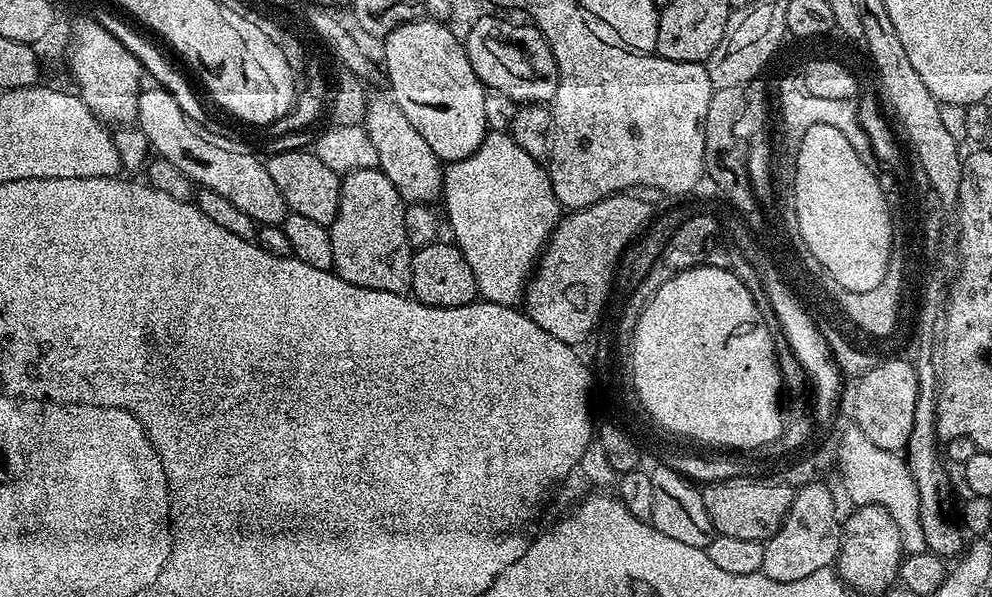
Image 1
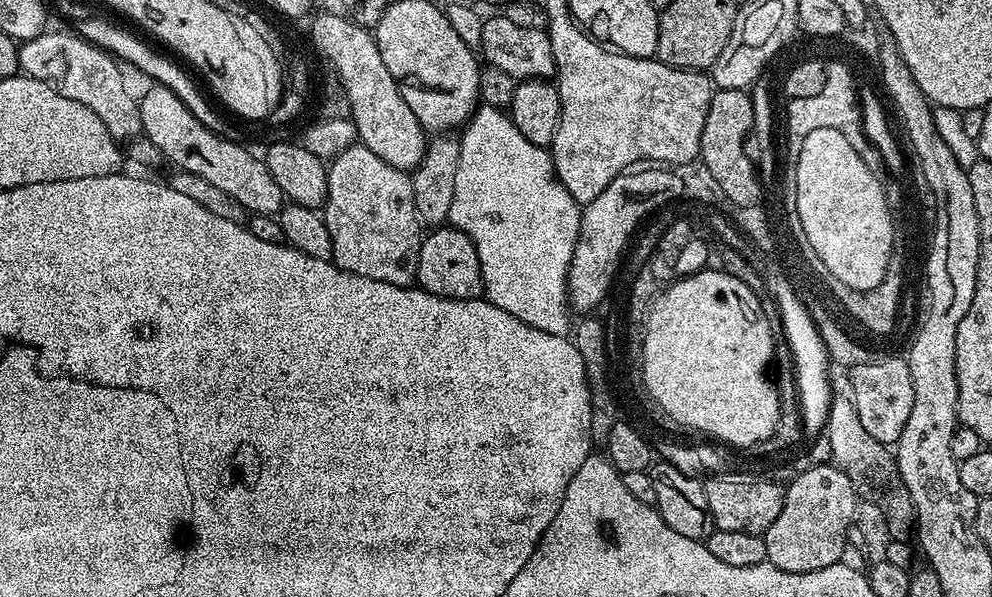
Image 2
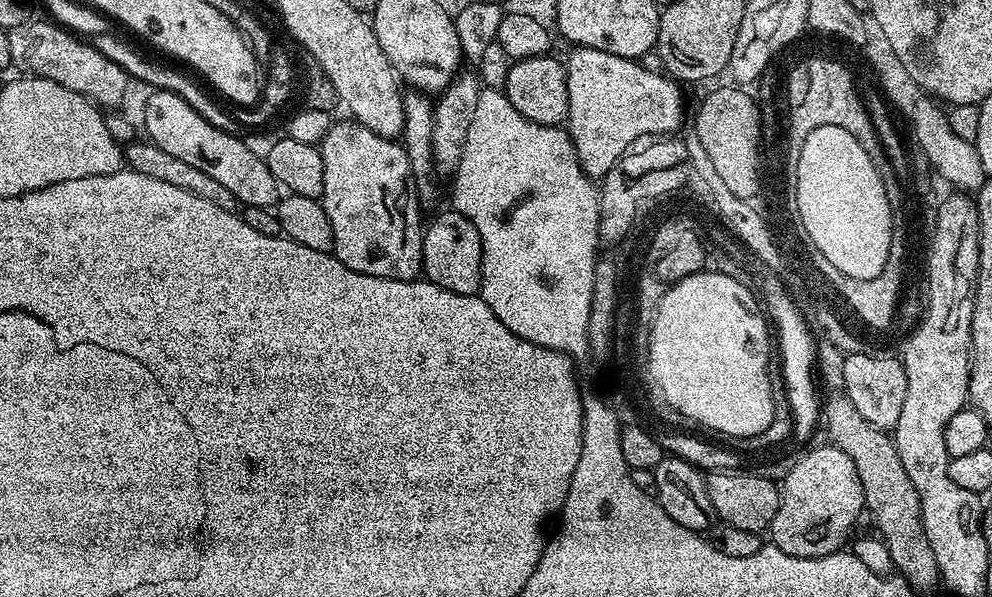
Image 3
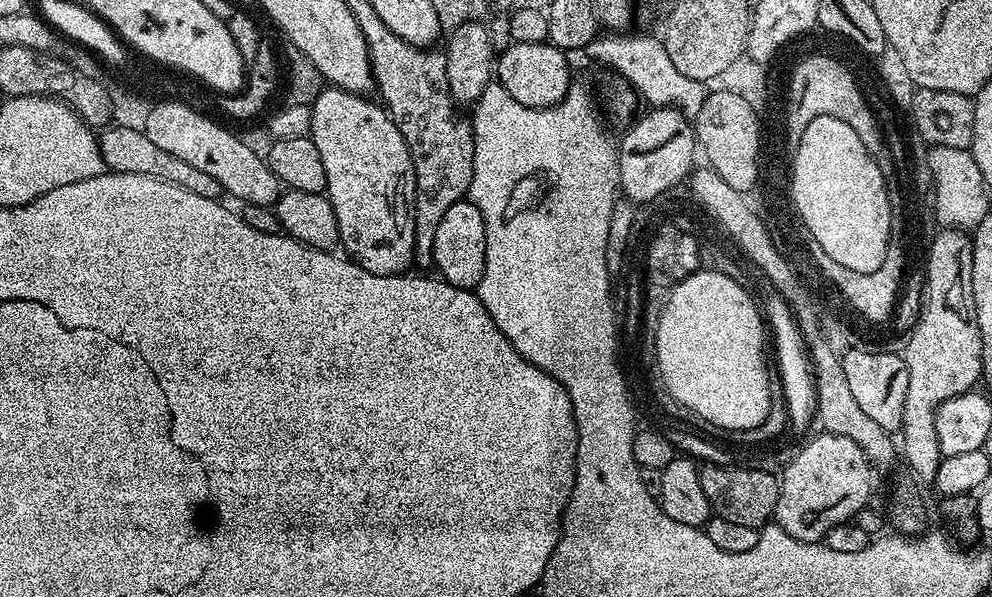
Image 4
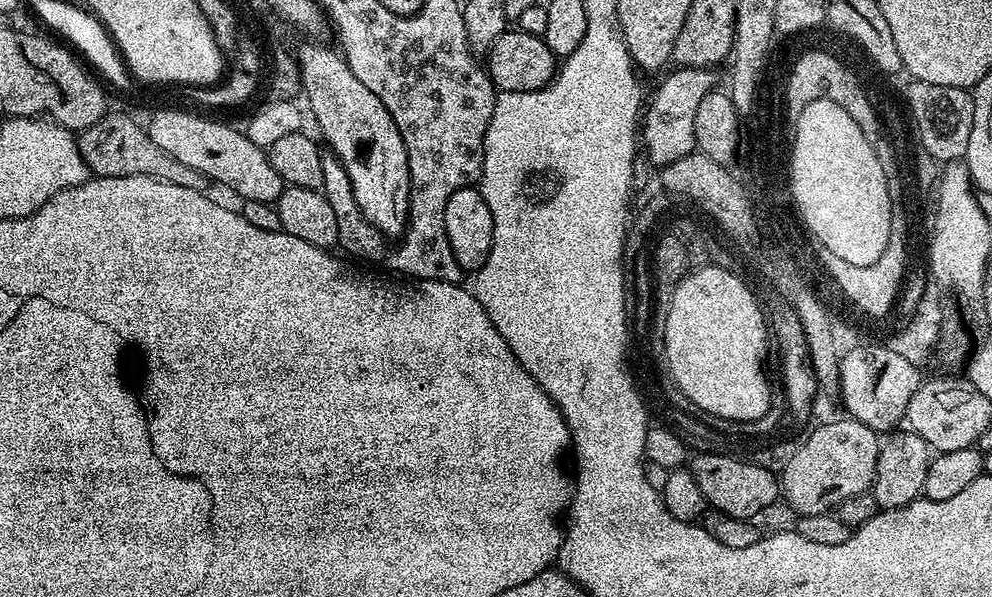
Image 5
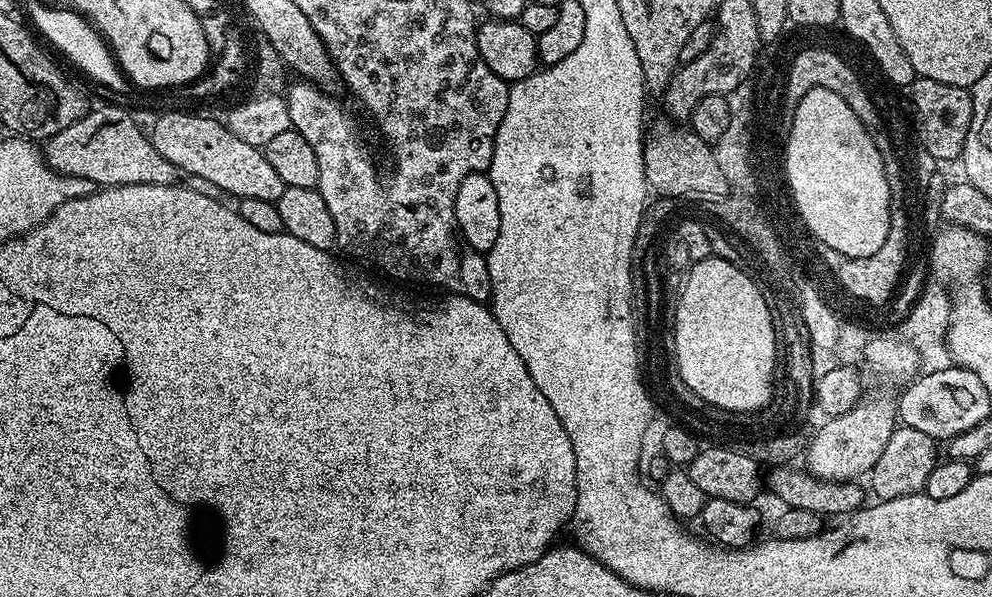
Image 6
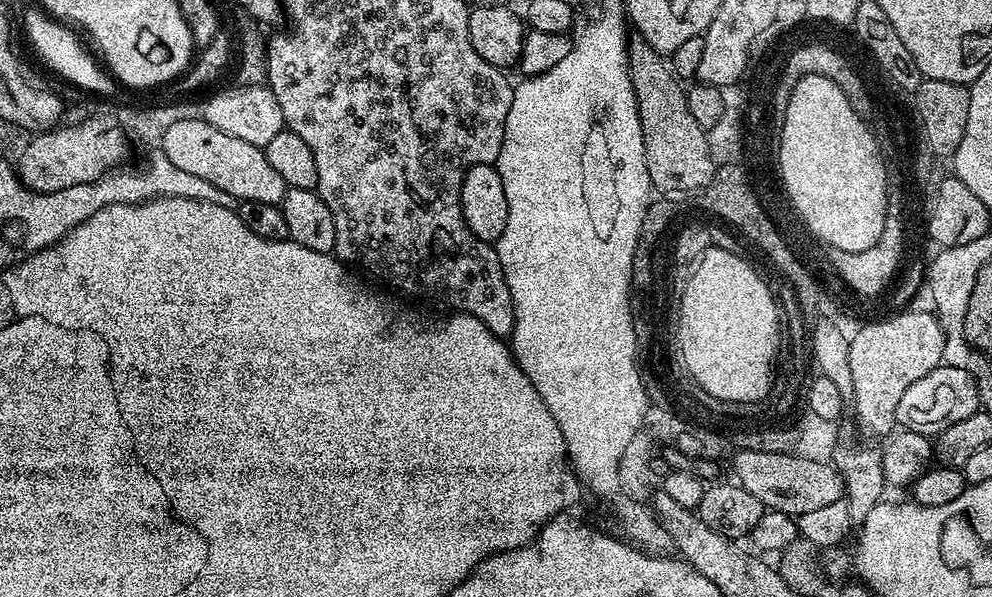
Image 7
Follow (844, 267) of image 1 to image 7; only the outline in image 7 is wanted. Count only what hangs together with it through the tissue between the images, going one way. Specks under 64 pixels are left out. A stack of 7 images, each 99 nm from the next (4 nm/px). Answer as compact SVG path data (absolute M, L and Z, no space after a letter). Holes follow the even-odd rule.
M810 74L799 80L794 86L787 104L783 105L782 109L785 116L780 148L782 176L789 180L790 198L798 205L798 211L804 212L806 226L812 227L814 234L820 235L822 239L836 246L838 250L858 252L874 246L876 240L876 208L884 208L884 172L876 172L876 159L881 156L881 147L877 144L873 129L868 124L867 126L864 125L866 123L865 117L859 116L854 110L854 106L850 106L846 94L842 94L842 90L837 84L830 82L830 78L822 78L818 74Z

